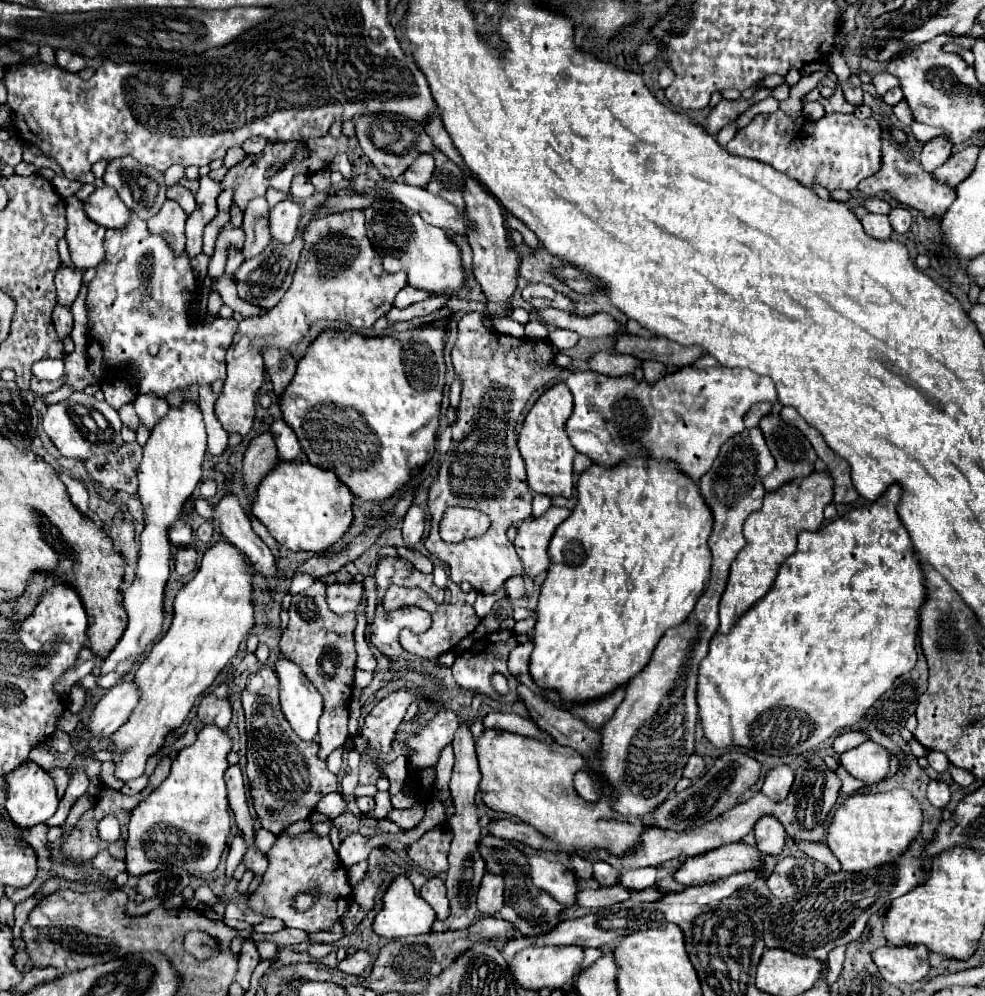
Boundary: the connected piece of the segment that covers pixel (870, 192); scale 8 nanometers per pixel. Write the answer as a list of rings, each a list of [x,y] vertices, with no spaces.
[[[896,148],[896,150],[890,150],[884,154],[882,158],[882,168],[876,176],[868,178],[868,180],[862,180],[858,184],[858,190],[864,192],[866,196],[874,196],[878,192],[888,192],[894,200],[898,200],[900,204],[906,204],[910,208],[916,208],[918,212],[922,212],[924,218],[942,218],[946,214],[946,210],[952,206],[952,202],[956,200],[956,190],[946,186],[946,184],[940,184],[932,172],[926,172],[922,168],[922,164],[918,160],[914,160],[912,152],[906,152],[902,148]]]

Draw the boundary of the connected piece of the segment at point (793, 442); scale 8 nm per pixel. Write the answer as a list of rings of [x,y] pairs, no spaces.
[[[766,414],[766,416],[762,416],[762,420],[760,420],[758,426],[760,426],[760,430],[762,430],[764,438],[766,438],[766,444],[768,444],[770,452],[772,452],[774,460],[776,460],[776,468],[768,476],[764,476],[764,482],[762,482],[768,492],[780,488],[782,484],[786,484],[786,482],[790,482],[794,478],[808,476],[814,470],[816,452],[814,452],[812,444],[804,438],[804,434],[798,428],[794,428],[788,422],[784,422],[780,418],[780,414]]]

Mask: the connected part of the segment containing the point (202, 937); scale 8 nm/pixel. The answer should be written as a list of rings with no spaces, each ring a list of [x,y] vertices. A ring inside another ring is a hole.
[[[192,930],[192,932],[188,932],[186,934],[186,938],[184,938],[184,950],[188,952],[188,954],[192,954],[196,960],[208,960],[212,954],[214,954],[214,950],[218,948],[218,944],[216,944],[216,940],[210,936],[210,934],[206,934],[206,932],[202,932],[202,930]]]

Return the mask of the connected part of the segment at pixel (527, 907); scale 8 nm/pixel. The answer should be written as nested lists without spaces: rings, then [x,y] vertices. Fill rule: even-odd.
[[[488,834],[480,842],[480,854],[484,854],[486,870],[492,874],[500,874],[506,880],[506,892],[504,892],[506,902],[504,902],[504,908],[500,910],[500,916],[504,920],[512,922],[524,938],[544,936],[546,932],[556,928],[564,906],[560,906],[556,900],[552,900],[552,896],[548,896],[546,892],[540,892],[540,888],[536,888],[532,884],[532,880],[528,880],[528,864],[526,864],[524,852],[516,850],[510,842],[504,842],[502,838]]]

